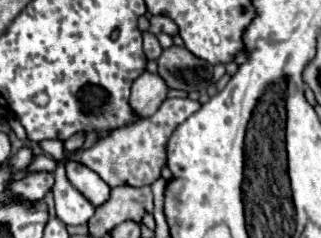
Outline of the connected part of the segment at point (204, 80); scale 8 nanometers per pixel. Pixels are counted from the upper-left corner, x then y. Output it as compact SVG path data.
M168 47L158 57L158 75L170 89L204 91L212 83L212 65L192 55L186 47Z

